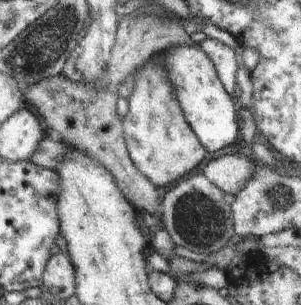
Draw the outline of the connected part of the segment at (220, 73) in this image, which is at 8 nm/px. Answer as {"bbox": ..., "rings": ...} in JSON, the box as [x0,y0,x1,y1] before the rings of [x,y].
{"bbox":[199,38,239,98],"rings":[[[211,38],[200,42],[199,48],[213,63],[218,79],[222,82],[224,89],[233,98],[237,83],[236,71],[239,69],[239,56],[228,45],[225,45],[220,40]]]}

